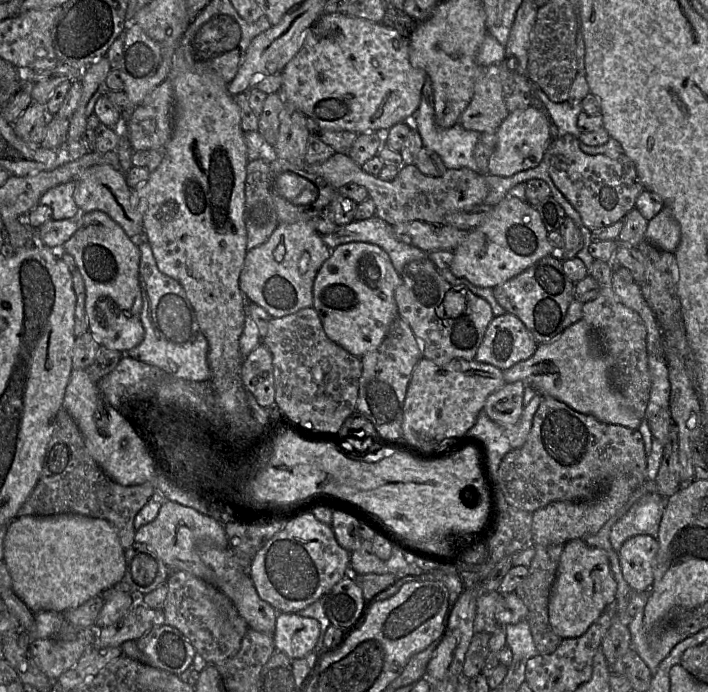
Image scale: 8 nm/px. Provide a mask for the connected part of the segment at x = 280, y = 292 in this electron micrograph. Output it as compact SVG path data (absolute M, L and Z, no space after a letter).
M311 222L280 224L265 243L247 252L239 278L241 292L273 318L310 308L315 277L331 252Z

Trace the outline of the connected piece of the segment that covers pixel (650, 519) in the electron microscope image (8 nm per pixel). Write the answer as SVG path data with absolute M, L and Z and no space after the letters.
M658 492L647 493L636 501L611 529L609 539L613 549L618 552L626 540L636 535L650 535L657 539L664 501Z

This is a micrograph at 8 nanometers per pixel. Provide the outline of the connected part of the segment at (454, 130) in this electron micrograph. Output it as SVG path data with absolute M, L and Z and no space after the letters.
M428 78L422 89L419 108L413 115L412 125L419 132L423 146L436 152L441 157L447 169L468 168L472 171L479 172L479 167L474 158L474 148L480 139L481 133L466 130L460 123L456 123L450 128L442 128L438 126L435 120L432 83Z

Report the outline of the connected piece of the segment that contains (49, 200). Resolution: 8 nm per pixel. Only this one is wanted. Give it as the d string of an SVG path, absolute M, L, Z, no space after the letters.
M74 180L60 184L48 190L40 199L40 204L49 206L52 211L52 220L71 219L81 216L83 211L77 206L74 200Z

